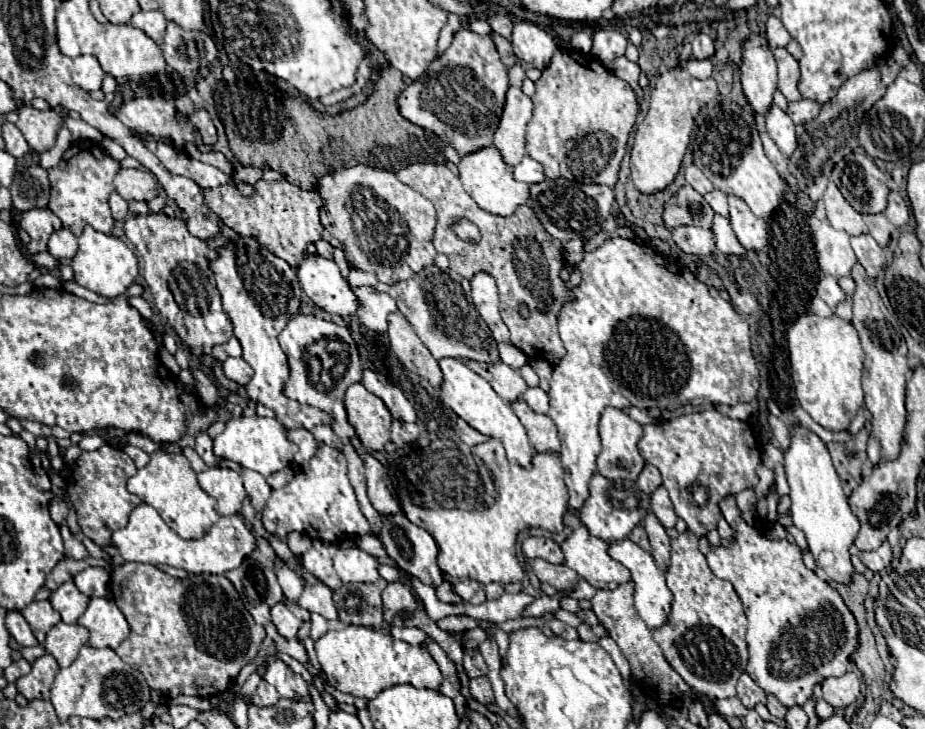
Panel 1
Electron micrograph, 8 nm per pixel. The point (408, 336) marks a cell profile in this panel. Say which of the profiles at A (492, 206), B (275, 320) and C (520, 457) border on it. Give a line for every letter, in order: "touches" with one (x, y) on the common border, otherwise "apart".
A: apart
B: apart
C: touches (441, 373)

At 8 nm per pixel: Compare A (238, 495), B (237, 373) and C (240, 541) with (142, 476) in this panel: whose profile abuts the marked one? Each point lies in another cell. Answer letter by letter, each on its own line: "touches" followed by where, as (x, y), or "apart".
A: touches (209, 495)
B: apart
C: touches (174, 529)

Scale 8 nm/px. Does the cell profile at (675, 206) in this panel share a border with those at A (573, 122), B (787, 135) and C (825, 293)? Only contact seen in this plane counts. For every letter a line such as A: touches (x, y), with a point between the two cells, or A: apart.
A: apart
B: apart
C: apart

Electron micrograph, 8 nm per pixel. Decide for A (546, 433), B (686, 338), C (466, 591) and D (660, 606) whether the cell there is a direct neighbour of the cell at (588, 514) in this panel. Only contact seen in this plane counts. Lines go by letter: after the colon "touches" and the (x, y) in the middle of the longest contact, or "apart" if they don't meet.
A: apart
B: touches (587, 496)
C: apart
D: touches (619, 540)

